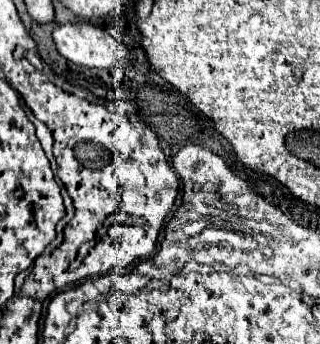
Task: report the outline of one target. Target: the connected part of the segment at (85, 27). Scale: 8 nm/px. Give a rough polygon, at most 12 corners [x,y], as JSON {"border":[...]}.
{"border":[[90,23],[58,25],[58,53],[90,69],[128,67],[130,51]]}

